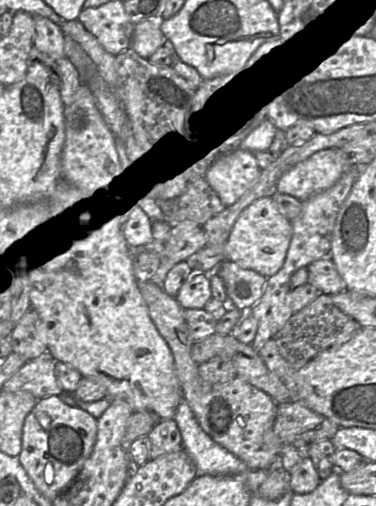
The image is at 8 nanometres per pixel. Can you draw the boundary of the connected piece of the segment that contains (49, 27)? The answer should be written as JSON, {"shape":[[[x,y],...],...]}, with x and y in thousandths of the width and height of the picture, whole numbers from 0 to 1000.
{"shape":[[[112,32],[90,34],[88,91],[144,119],[173,113],[173,73],[160,49]]]}

